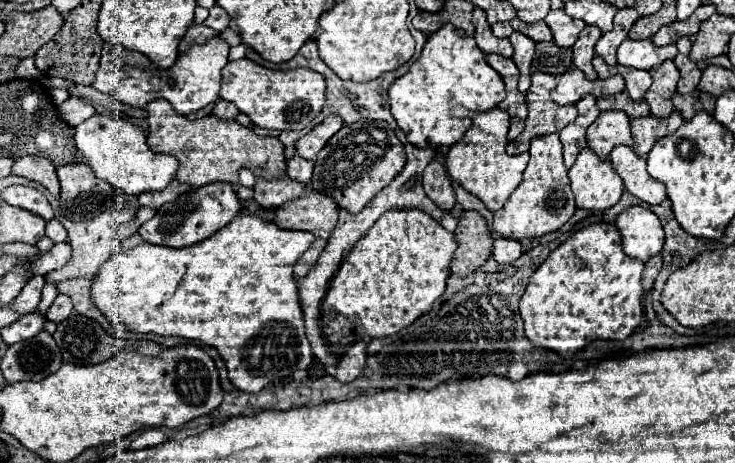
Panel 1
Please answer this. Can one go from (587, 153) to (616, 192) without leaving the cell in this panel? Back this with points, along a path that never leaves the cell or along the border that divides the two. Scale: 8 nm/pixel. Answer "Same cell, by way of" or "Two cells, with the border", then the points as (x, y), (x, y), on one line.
Same cell, by way of (602, 182)

